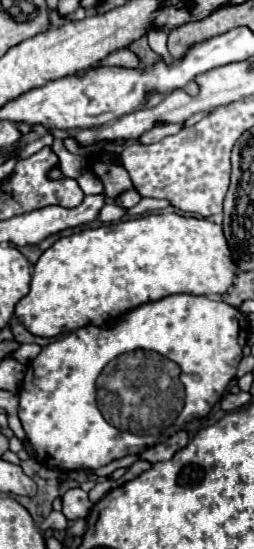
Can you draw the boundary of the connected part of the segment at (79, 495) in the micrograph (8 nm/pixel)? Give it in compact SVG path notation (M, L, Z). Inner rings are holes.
M69 489L63 495L63 509L61 511L69 521L75 521L79 517L87 517L91 507L93 507L93 503L89 501L89 497L83 489Z

